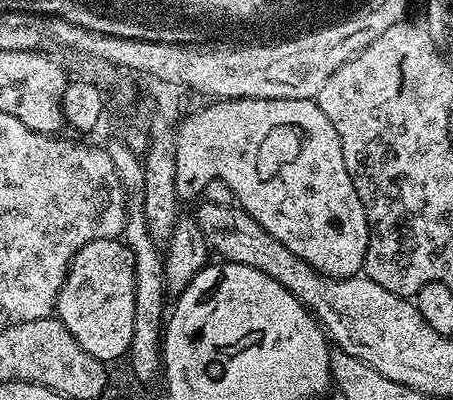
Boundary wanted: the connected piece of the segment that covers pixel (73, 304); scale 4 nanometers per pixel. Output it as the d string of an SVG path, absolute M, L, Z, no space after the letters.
M119 238L94 240L81 246L81 250L77 250L73 262L67 267L67 277L59 291L54 315L65 326L65 330L69 330L73 338L77 338L81 350L93 354L93 358L110 362L118 356L126 357L130 350L133 338L134 296L134 258L130 249Z

